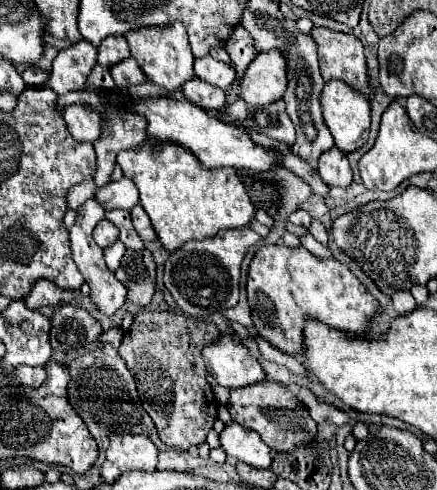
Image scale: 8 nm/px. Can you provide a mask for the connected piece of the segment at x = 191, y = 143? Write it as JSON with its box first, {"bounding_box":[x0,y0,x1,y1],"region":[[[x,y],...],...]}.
{"bounding_box":[134,97,280,173],"region":[[[154,97],[154,99],[136,101],[134,109],[138,109],[138,113],[142,113],[148,119],[148,139],[180,143],[186,149],[190,149],[208,169],[234,167],[234,169],[250,169],[250,171],[264,173],[280,165],[276,151],[254,143],[244,129],[224,123],[220,117],[208,115],[204,109],[200,109],[190,101]]]}

